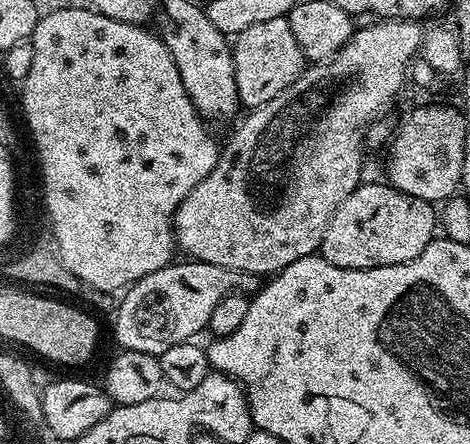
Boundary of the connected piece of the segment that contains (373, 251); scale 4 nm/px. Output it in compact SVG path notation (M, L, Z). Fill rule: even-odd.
M362 182L335 210L323 234L319 254L340 268L391 266L423 254L438 228L439 212L430 201L401 192L388 182Z

